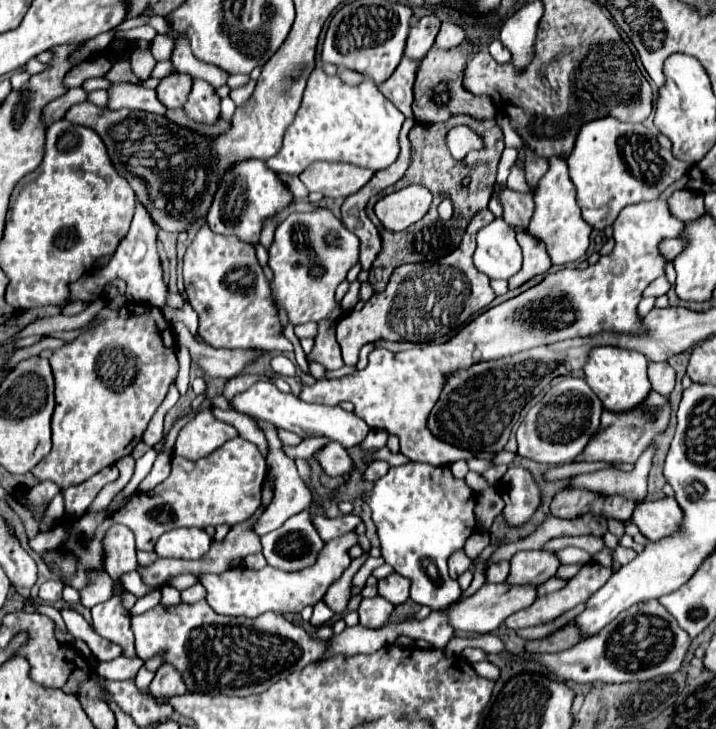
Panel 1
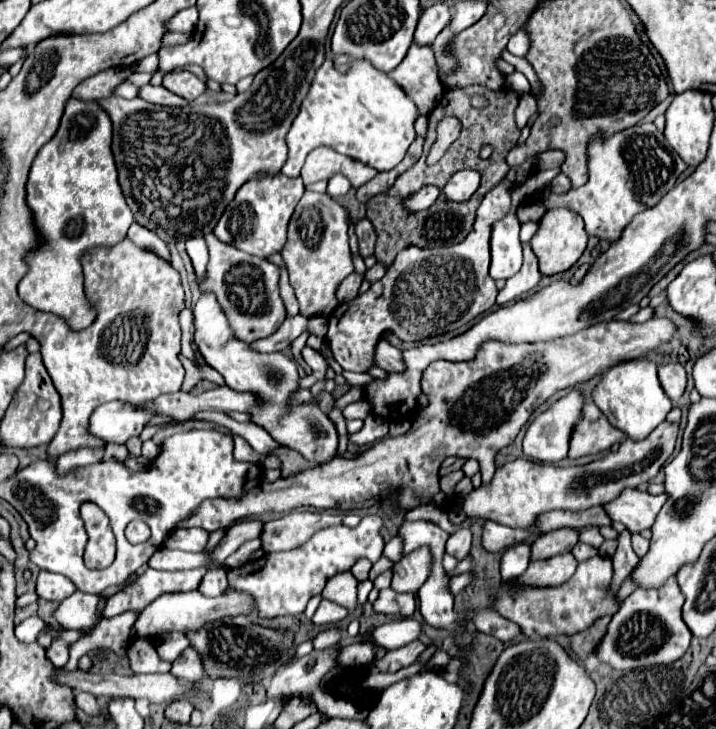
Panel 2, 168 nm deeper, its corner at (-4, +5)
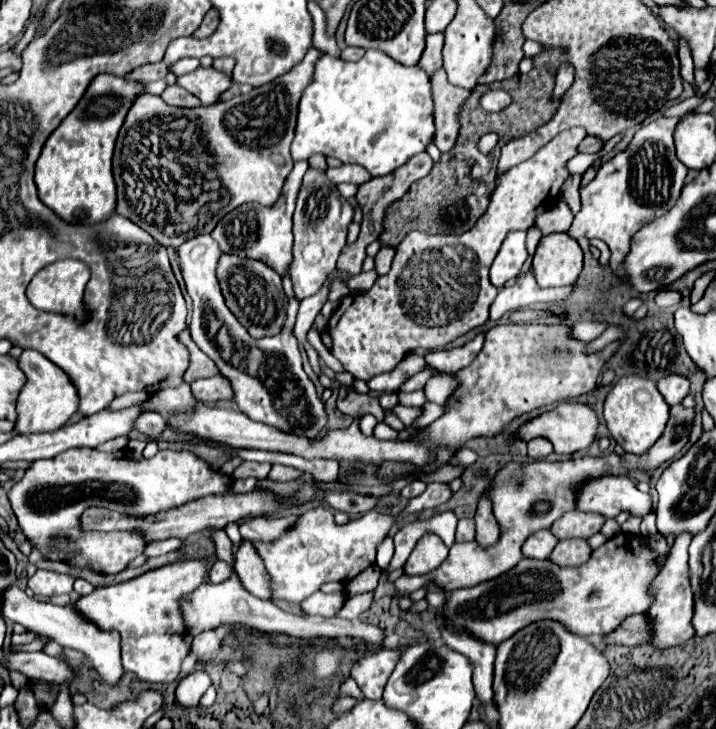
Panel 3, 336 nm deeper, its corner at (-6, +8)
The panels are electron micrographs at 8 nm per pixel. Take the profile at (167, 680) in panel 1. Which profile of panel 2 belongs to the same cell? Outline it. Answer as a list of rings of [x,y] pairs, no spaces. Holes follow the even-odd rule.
[[[188,647],[174,663],[172,663],[172,675],[184,677],[186,681],[194,683],[204,677],[202,659],[198,657],[198,651],[194,647]]]

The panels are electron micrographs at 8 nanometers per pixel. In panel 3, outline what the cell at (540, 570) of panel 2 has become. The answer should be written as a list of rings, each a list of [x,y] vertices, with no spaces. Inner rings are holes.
[[[570,538],[570,540],[560,540],[552,554],[548,556],[550,562],[556,566],[582,566],[590,558],[592,550],[586,540],[582,538]]]

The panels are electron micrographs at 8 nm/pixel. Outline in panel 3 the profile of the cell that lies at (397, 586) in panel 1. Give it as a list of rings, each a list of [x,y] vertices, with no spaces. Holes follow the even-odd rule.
[[[424,534],[404,564],[406,576],[424,576],[448,558],[448,548],[436,534]]]

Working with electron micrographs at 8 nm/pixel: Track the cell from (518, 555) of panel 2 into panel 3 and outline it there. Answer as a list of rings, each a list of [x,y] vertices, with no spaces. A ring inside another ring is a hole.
[[[538,530],[536,534],[528,536],[528,540],[522,546],[524,558],[536,558],[536,560],[546,560],[550,550],[556,546],[556,536],[550,534],[550,530]]]

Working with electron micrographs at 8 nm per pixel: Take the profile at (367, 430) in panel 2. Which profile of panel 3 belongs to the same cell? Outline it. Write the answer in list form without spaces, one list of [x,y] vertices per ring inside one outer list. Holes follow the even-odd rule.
[[[378,422],[376,428],[374,428],[374,436],[376,436],[378,440],[396,440],[396,438],[398,438],[398,432],[392,430],[388,424]]]

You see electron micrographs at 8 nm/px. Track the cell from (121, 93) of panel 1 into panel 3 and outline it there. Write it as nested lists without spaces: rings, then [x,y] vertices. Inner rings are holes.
[[[168,86],[164,92],[162,92],[162,100],[170,106],[180,106],[180,108],[194,108],[194,106],[200,106],[200,100],[192,94],[188,94],[184,88],[180,86]]]

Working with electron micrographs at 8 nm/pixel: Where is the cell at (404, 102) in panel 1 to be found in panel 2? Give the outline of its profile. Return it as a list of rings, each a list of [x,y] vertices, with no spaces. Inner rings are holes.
[[[412,45],[406,59],[390,73],[394,81],[398,81],[406,93],[414,99],[420,109],[420,119],[426,119],[438,97],[442,97],[444,87],[438,79],[436,59],[432,47],[428,45]]]

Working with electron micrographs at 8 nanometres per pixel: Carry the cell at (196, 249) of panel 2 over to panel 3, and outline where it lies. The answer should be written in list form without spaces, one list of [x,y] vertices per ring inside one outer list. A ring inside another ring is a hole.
[[[210,234],[192,238],[178,248],[178,254],[186,290],[192,298],[194,308],[190,322],[192,340],[218,366],[220,374],[230,380],[238,408],[248,418],[274,426],[286,434],[306,436],[308,440],[320,438],[326,432],[328,414],[324,402],[316,394],[314,384],[302,370],[302,358],[296,346],[296,338],[292,338],[292,322],[296,318],[298,300],[288,298],[288,318],[280,334],[256,340],[224,304],[216,280],[216,264],[222,252],[214,238]]]

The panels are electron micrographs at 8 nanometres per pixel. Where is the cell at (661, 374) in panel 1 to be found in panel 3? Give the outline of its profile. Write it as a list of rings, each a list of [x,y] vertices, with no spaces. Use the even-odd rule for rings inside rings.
[[[668,374],[658,380],[658,390],[664,396],[664,400],[670,406],[674,406],[674,404],[680,404],[688,396],[690,380],[682,374]]]

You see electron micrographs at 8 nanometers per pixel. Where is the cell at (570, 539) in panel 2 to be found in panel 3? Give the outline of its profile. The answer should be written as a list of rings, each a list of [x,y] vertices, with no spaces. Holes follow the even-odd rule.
[[[568,512],[564,514],[558,522],[552,524],[552,534],[558,540],[566,540],[566,538],[590,538],[592,534],[600,532],[604,524],[604,518],[600,518],[600,514],[590,514],[590,512]]]

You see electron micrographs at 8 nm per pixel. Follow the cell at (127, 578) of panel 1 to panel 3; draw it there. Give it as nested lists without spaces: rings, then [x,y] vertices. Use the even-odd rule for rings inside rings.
[[[196,558],[196,560],[180,560],[174,564],[166,564],[154,570],[148,570],[128,582],[120,582],[116,586],[106,586],[106,588],[96,588],[92,594],[82,596],[76,602],[76,608],[92,622],[98,624],[102,630],[118,630],[122,634],[122,666],[126,672],[136,674],[144,682],[152,684],[170,684],[178,678],[180,674],[180,664],[188,656],[190,646],[184,642],[184,618],[178,608],[180,598],[188,592],[192,592],[196,586],[204,582],[206,570],[208,570],[210,560],[208,558]]]

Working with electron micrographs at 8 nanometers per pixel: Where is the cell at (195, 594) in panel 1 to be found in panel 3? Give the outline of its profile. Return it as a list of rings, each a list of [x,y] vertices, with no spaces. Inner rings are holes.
[[[216,560],[216,562],[214,562],[214,566],[212,566],[212,570],[208,572],[208,582],[212,582],[212,584],[218,584],[218,582],[222,582],[224,578],[228,578],[228,574],[230,574],[230,570],[228,570],[228,564],[226,564],[226,562],[220,562],[220,560]]]

